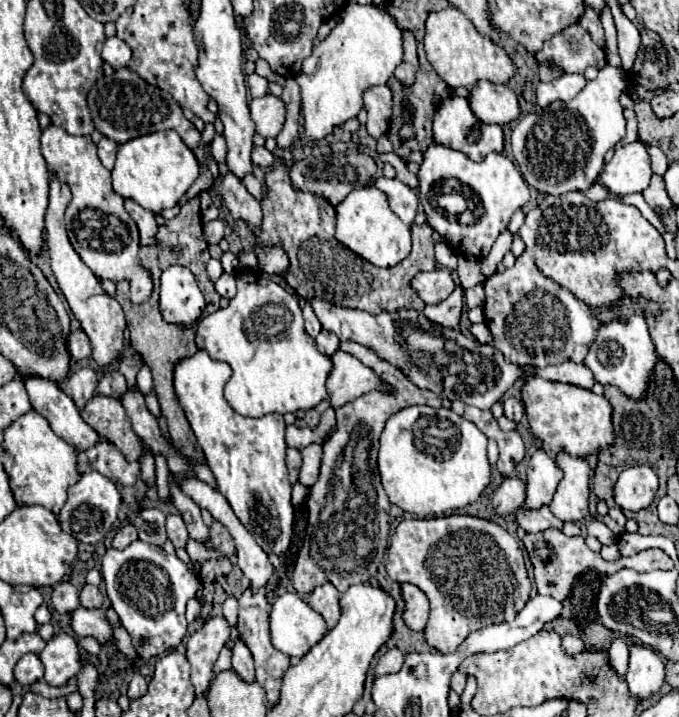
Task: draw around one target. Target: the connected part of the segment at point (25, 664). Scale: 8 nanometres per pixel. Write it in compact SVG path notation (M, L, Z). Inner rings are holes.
M24 654L14 668L14 678L20 686L30 686L36 680L42 680L44 666L36 654Z

